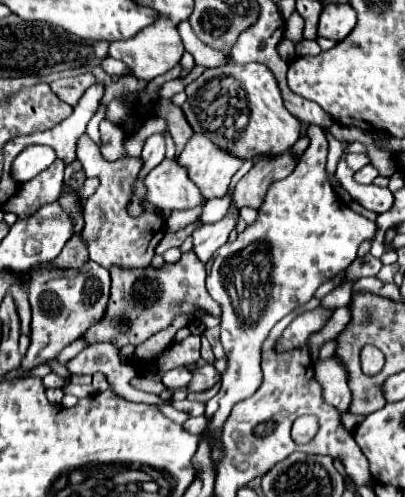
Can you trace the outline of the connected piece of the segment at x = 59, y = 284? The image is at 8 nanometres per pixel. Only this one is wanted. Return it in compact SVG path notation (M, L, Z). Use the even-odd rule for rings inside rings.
M85 261L81 269L51 269L47 263L31 269L29 283L29 303L33 311L31 321L31 345L21 361L23 369L37 367L79 339L101 315L105 313L105 303L109 299L109 271L95 261Z

